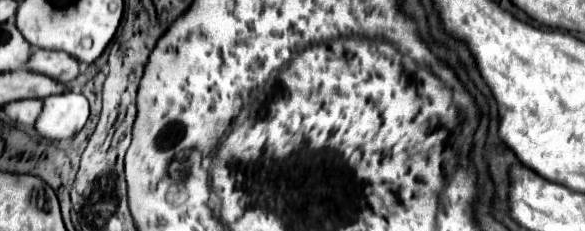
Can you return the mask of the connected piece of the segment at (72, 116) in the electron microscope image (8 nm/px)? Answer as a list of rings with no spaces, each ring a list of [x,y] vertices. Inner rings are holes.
[[[57,94],[47,96],[43,100],[43,114],[39,116],[39,122],[35,122],[35,128],[41,136],[51,140],[71,138],[77,134],[89,118],[89,102],[83,94]]]

